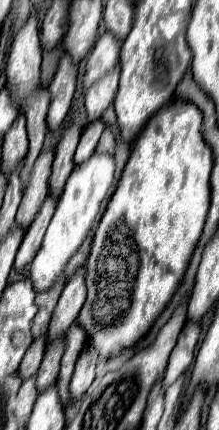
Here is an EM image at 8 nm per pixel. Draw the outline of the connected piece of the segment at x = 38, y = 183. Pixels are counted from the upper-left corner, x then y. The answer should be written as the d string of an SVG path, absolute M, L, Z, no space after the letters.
M42 151L34 163L34 169L30 173L30 181L28 181L24 195L22 195L22 205L18 207L18 213L16 213L16 223L22 229L30 227L30 221L36 217L42 201L48 195L48 177L50 177L52 159L54 159L52 151Z

